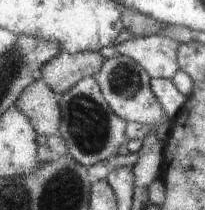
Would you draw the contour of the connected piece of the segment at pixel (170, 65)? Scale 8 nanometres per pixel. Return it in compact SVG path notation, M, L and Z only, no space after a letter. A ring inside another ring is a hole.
M166 35L133 37L117 44L117 50L134 58L142 66L150 69L154 77L173 79L180 68L179 50L182 42Z

